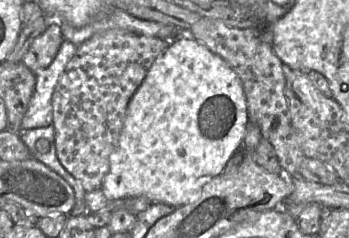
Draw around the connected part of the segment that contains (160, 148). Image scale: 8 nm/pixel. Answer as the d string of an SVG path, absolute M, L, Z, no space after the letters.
M186 37L173 39L156 58L127 105L117 147L110 156L110 167L102 180L100 190L110 200L143 196L151 203L163 203L173 208L192 202L198 197L198 194L208 182L223 172L229 159L242 148L248 123L246 96L241 80L235 71L220 56L210 51L195 39Z

